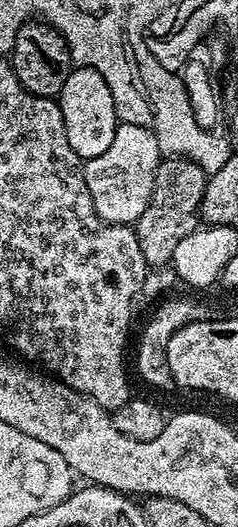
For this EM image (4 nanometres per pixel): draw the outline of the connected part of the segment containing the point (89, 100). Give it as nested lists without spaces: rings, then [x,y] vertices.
[[[77,67],[66,73],[59,94],[59,104],[63,111],[63,123],[67,127],[67,143],[71,143],[80,157],[98,157],[103,155],[103,151],[107,151],[107,147],[111,147],[111,139],[115,139],[119,122],[115,103],[111,99],[111,87],[107,87],[99,71]]]

